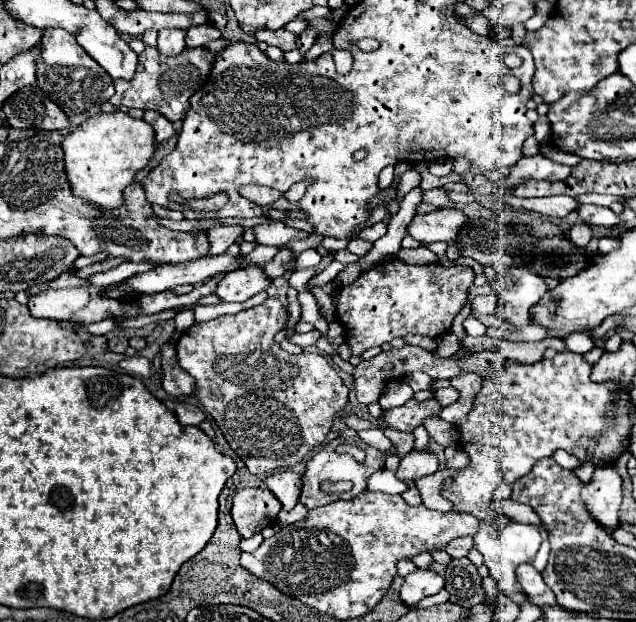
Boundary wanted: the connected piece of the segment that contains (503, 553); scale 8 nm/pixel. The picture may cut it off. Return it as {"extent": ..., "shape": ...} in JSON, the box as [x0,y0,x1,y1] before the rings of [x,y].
{"extent":[473,519,541,601],"shape":[[[511,519],[507,529],[499,531],[499,527],[495,523],[481,523],[481,527],[479,527],[479,531],[477,531],[477,535],[473,539],[475,539],[475,549],[483,555],[485,565],[489,567],[489,573],[497,579],[499,591],[505,597],[517,601],[517,593],[521,593],[521,585],[517,583],[515,567],[519,563],[527,563],[537,553],[539,545],[541,545],[539,527],[531,525],[531,523],[519,523],[519,521]]]}

